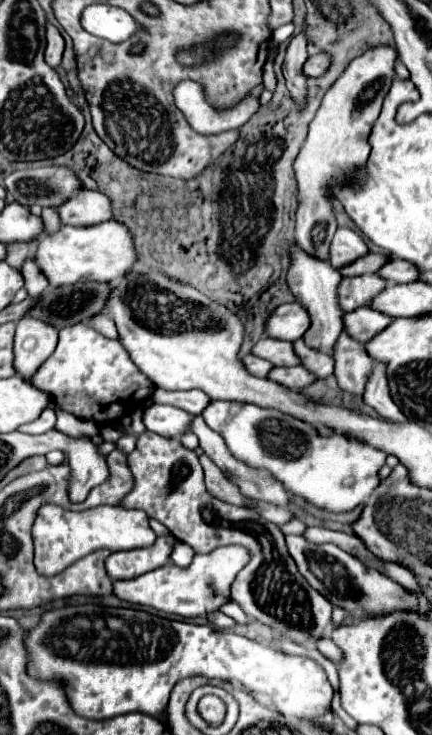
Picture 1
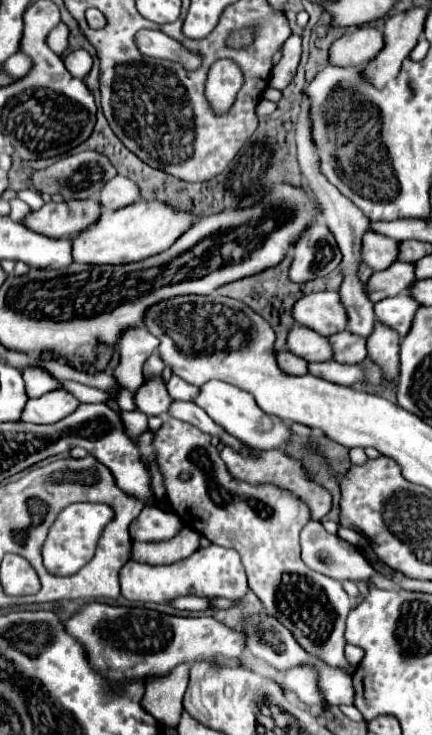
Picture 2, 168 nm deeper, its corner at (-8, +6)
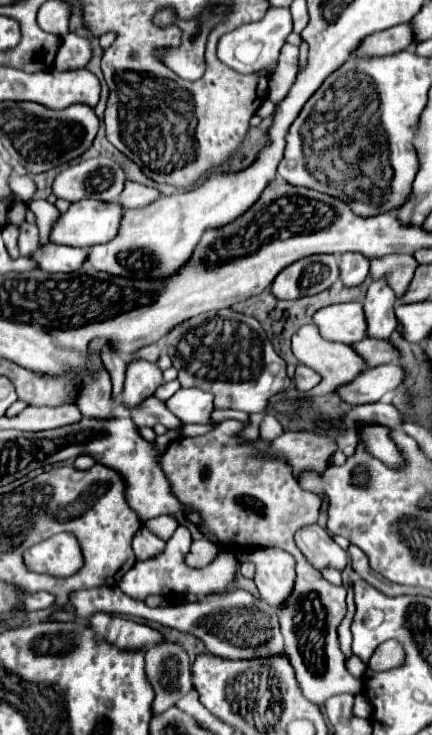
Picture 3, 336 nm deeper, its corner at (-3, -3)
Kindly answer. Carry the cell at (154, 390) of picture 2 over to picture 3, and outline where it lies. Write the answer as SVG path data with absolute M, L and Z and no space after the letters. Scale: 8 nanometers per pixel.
M133 360L127 364L125 390L121 396L121 406L133 410L133 406L141 406L145 398L153 396L153 390L163 384L161 370L145 360Z

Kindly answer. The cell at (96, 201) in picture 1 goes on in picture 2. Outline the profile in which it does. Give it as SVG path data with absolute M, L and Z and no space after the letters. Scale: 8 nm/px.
M116 175L114 181L110 181L110 185L106 185L106 189L102 189L100 217L102 217L102 211L122 209L126 205L132 205L136 199L140 199L138 185L132 179L124 177L124 175Z

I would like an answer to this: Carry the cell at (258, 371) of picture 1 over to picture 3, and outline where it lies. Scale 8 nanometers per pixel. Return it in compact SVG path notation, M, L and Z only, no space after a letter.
M299 364L297 368L295 368L295 388L301 392L301 394L305 394L305 392L309 392L315 384L319 384L319 374L315 374L315 370L311 370L311 368L307 368L307 366L303 366L303 364Z

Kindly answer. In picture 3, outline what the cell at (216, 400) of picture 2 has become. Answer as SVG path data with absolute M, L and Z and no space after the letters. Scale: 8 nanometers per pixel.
M181 388L165 404L183 424L215 424L211 418L215 410L213 394L209 392L199 388Z

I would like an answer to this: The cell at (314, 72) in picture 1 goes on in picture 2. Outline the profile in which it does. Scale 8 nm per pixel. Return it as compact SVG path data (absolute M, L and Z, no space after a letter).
M356 27L336 39L330 47L330 63L350 67L372 61L384 47L384 33L378 27Z

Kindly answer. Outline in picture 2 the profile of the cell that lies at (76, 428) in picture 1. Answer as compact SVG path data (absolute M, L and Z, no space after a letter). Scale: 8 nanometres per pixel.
M26 367L26 369L22 369L22 375L24 375L24 383L26 383L26 393L30 399L40 397L40 395L48 393L50 389L60 389L58 381L44 369Z

